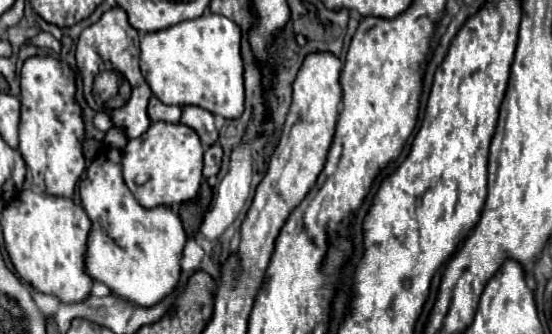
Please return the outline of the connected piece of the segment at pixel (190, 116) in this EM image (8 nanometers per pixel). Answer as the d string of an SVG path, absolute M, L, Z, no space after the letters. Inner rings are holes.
M186 105L182 109L182 117L180 123L190 125L198 137L204 148L214 145L218 141L218 131L214 127L214 115L202 107L194 107L194 105Z

